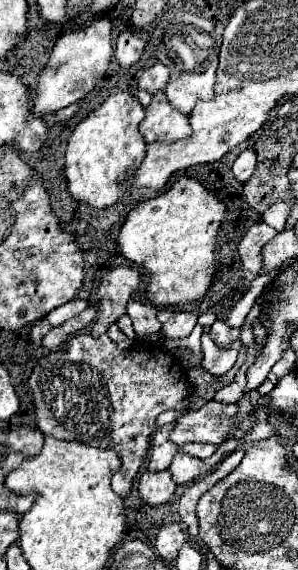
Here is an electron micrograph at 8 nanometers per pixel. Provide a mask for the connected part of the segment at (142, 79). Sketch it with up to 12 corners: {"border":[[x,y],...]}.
{"border":[[162,63],[146,67],[138,87],[148,93],[162,91],[168,83],[168,67]]}

